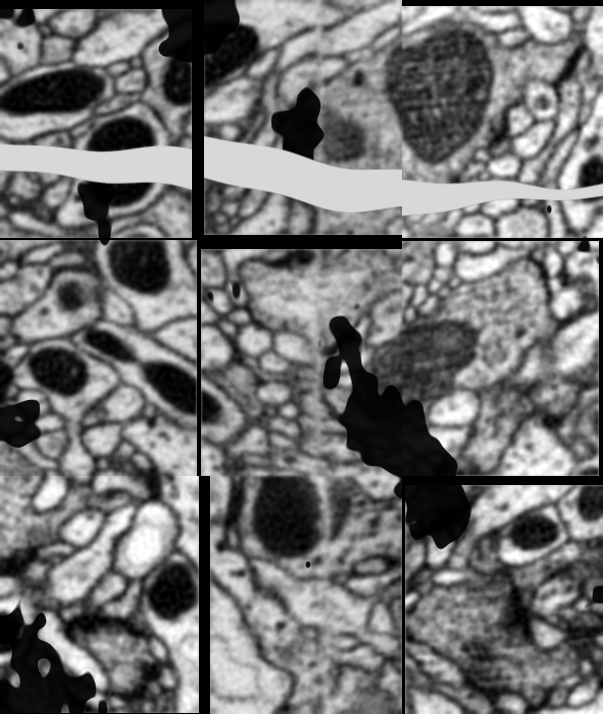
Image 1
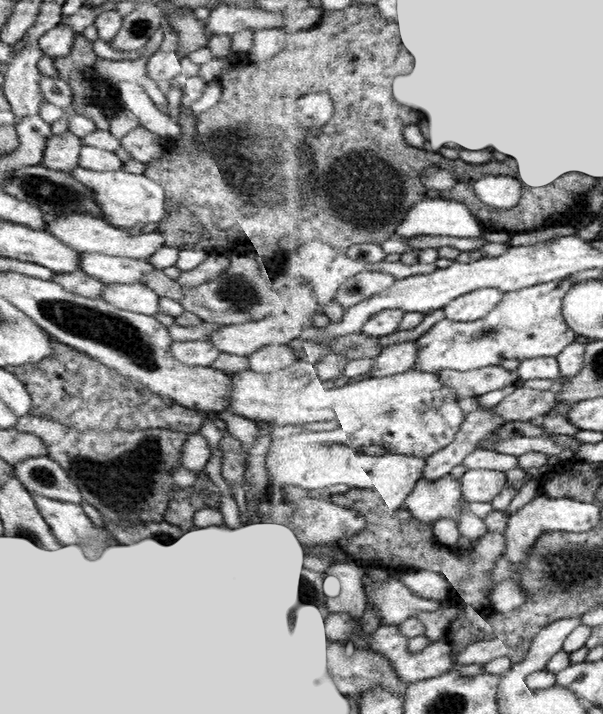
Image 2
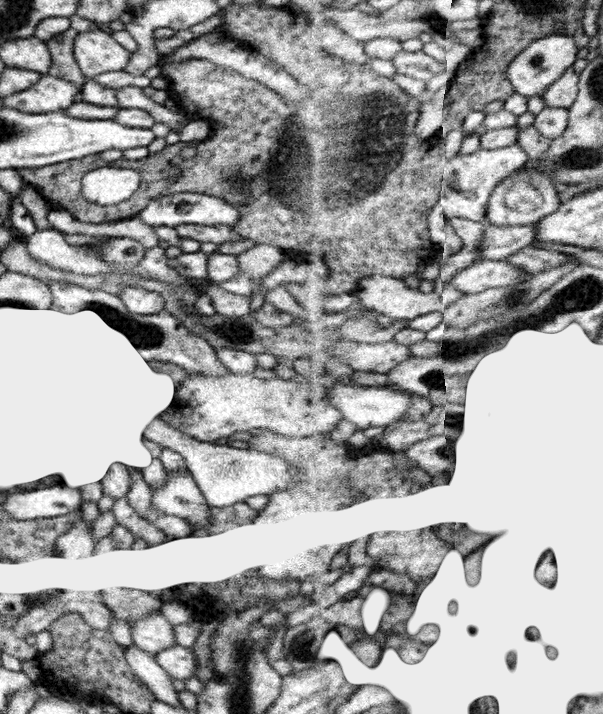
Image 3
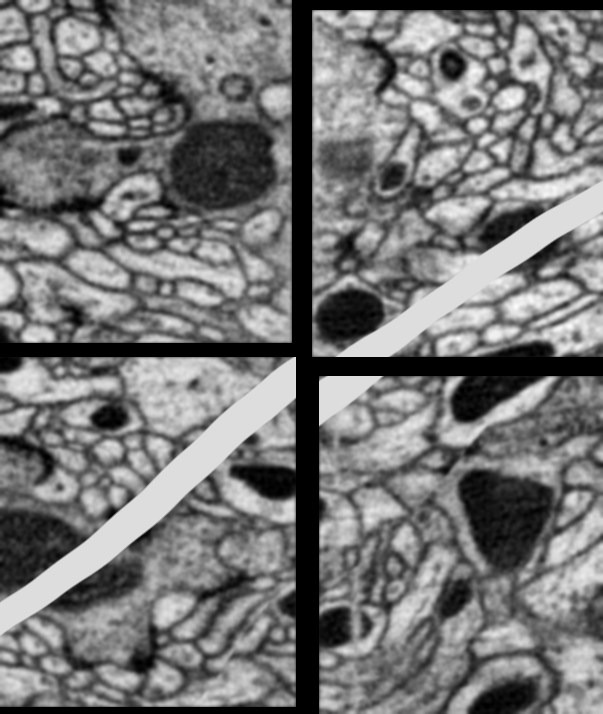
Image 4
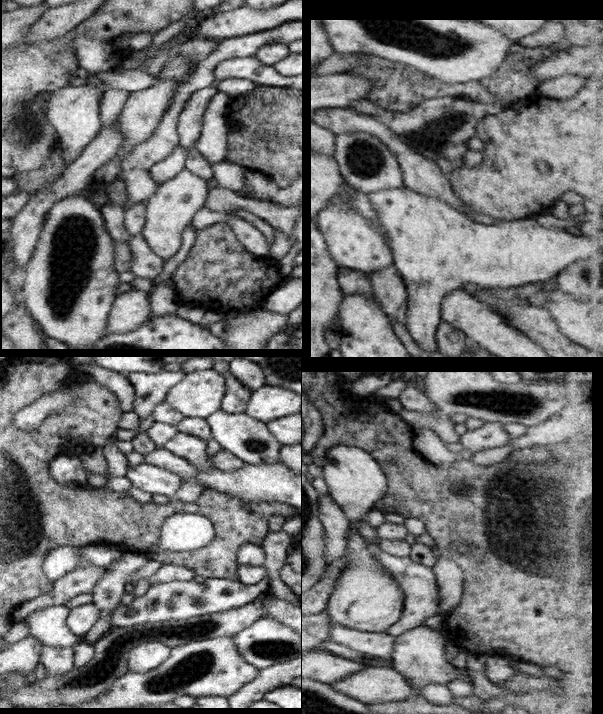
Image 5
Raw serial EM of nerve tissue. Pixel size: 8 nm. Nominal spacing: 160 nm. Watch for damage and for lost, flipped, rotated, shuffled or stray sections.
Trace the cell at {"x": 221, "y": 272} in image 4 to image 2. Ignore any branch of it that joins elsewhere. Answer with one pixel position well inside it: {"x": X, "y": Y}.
{"x": 523, "y": 267}

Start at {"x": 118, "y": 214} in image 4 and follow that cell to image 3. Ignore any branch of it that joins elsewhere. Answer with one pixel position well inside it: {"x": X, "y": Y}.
{"x": 165, "y": 213}

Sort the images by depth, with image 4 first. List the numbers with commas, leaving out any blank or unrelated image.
4, 2, 3, 5, 1

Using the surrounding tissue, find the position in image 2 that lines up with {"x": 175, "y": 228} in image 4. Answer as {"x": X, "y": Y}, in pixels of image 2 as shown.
{"x": 410, "y": 254}

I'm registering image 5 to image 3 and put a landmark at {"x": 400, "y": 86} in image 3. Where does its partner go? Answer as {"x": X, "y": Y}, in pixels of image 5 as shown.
{"x": 488, "y": 464}

